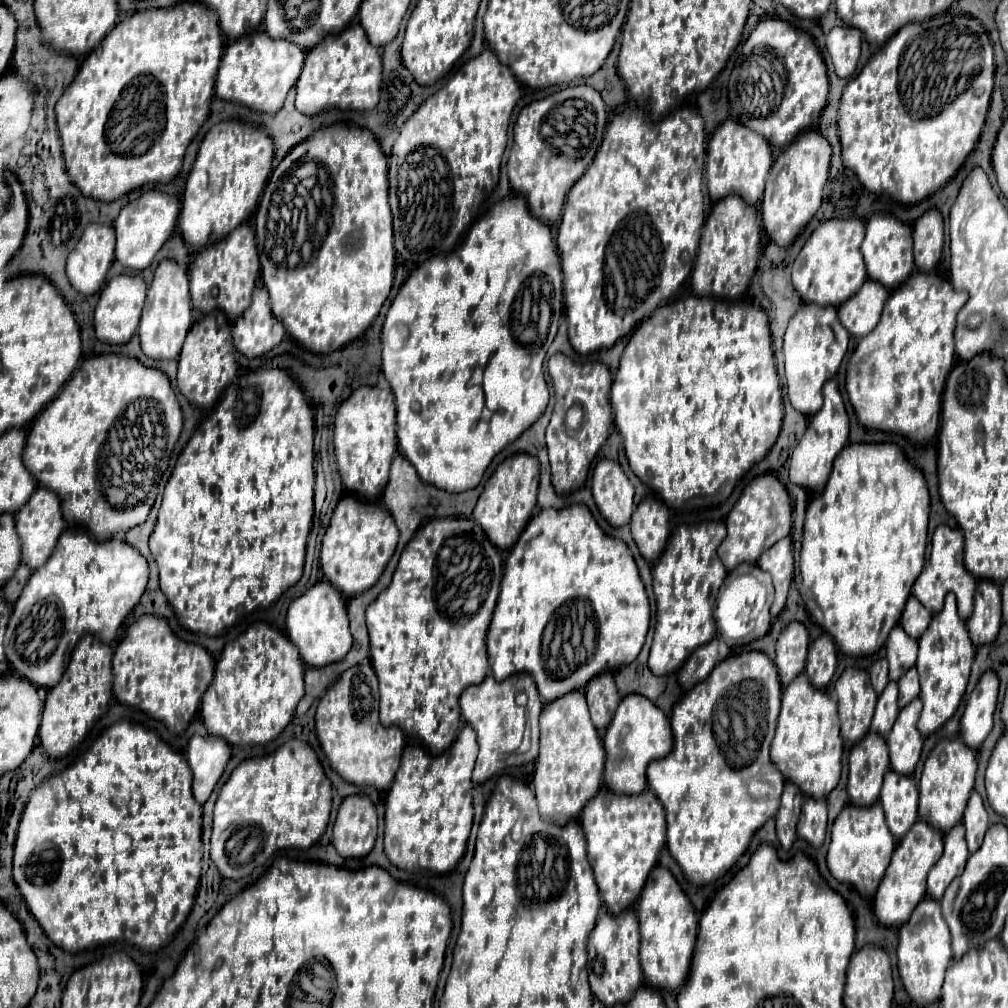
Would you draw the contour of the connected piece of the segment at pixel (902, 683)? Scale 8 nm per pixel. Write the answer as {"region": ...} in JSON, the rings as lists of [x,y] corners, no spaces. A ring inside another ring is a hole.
{"region":[[[909,669],[899,679],[899,707],[903,709],[915,697],[919,697],[919,677],[917,677],[917,669]]]}

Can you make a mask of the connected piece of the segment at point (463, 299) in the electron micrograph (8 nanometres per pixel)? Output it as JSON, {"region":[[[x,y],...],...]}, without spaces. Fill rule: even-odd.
{"region":[[[519,195],[505,197],[503,201],[495,203],[477,223],[471,225],[469,233],[465,233],[461,245],[455,251],[425,261],[409,275],[409,279],[397,293],[393,305],[389,307],[389,313],[383,325],[383,333],[381,333],[383,365],[381,369],[395,395],[399,449],[403,457],[409,463],[413,463],[421,481],[437,489],[445,489],[449,493],[463,493],[467,489],[475,489],[481,483],[483,473],[493,461],[493,457],[501,449],[505,449],[509,443],[513,443],[523,431],[527,431],[545,413],[549,395],[547,395],[547,385],[543,377],[543,359],[557,333],[561,313],[563,313],[561,263],[559,263],[559,255],[555,253],[553,235],[545,223],[531,217],[527,209],[527,201]],[[531,275],[545,275],[549,279],[549,285],[553,291],[549,329],[545,337],[539,337],[539,343],[527,345],[527,353],[531,353],[529,357],[531,367],[527,365],[525,407],[493,413],[493,417],[487,423],[489,425],[487,433],[483,433],[483,429],[475,429],[477,423],[473,423],[473,417],[471,417],[471,409],[473,409],[471,391],[473,389],[467,389],[467,381],[471,379],[475,367],[485,367],[489,363],[489,357],[507,337],[505,327],[509,329],[511,325],[513,303],[525,279],[529,279]]]}

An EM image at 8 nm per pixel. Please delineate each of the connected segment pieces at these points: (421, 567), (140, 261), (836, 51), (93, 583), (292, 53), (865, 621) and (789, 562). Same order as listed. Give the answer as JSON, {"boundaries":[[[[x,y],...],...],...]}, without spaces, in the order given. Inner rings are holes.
{"boundaries":[[[[433,519],[421,525],[413,541],[405,545],[391,585],[367,609],[371,663],[381,691],[381,725],[401,727],[433,755],[449,749],[461,729],[461,691],[469,685],[479,685],[487,677],[489,657],[485,637],[497,603],[501,575],[503,567],[497,547],[473,519]]],[[[147,191],[137,201],[131,201],[129,205],[125,205],[113,223],[117,233],[115,259],[123,267],[131,267],[137,271],[147,269],[153,257],[157,255],[157,251],[163,247],[163,243],[173,235],[177,217],[179,217],[179,199],[169,197],[167,193],[161,193],[161,191]]],[[[835,27],[827,33],[827,51],[833,59],[835,73],[849,77],[859,63],[861,31],[857,27]]],[[[87,531],[63,533],[49,561],[31,573],[13,607],[5,633],[5,657],[13,673],[37,689],[57,685],[73,643],[91,633],[101,643],[113,645],[119,627],[139,603],[147,583],[149,565],[145,557],[127,543],[97,543]]],[[[255,31],[229,43],[229,47],[225,49],[217,73],[215,95],[223,101],[251,107],[251,111],[275,115],[281,111],[289,89],[297,83],[303,61],[305,51],[301,47],[283,39],[271,39],[265,31]]],[[[893,443],[845,447],[829,475],[827,487],[807,507],[801,547],[801,597],[813,619],[833,637],[847,657],[869,657],[877,653],[889,631],[899,623],[911,587],[925,565],[929,521],[929,491],[923,473],[907,463],[903,451]]],[[[785,537],[779,543],[775,543],[771,549],[767,549],[761,559],[757,561],[757,565],[763,571],[769,571],[773,577],[773,585],[775,585],[775,603],[771,607],[773,619],[783,611],[785,601],[787,601],[787,593],[791,587],[791,579],[793,579],[793,551],[791,551],[791,539]]]]}

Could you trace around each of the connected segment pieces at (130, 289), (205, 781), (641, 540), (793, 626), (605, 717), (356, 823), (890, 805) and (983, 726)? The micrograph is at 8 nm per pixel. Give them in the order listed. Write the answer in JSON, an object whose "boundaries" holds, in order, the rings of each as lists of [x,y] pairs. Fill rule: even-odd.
{"boundaries":[[[[117,275],[105,285],[105,289],[101,291],[99,303],[95,307],[95,321],[93,321],[95,337],[101,343],[123,345],[135,335],[139,317],[141,317],[141,309],[143,309],[143,301],[145,301],[145,291],[147,291],[147,285],[137,275]]],[[[199,735],[191,737],[187,747],[187,763],[193,771],[193,797],[201,805],[209,799],[217,781],[221,779],[229,757],[229,745],[223,739],[205,739]]],[[[657,495],[645,497],[633,517],[631,517],[631,535],[639,547],[645,561],[655,563],[661,557],[667,537],[669,537],[669,509]]],[[[797,621],[789,623],[789,627],[783,629],[783,633],[779,635],[775,665],[779,669],[779,679],[783,687],[789,685],[789,681],[797,677],[797,673],[803,673],[807,647],[809,647],[807,629]]],[[[607,671],[607,673],[597,675],[593,681],[589,681],[589,685],[585,689],[585,699],[587,699],[595,729],[599,733],[603,733],[607,729],[607,725],[611,723],[615,709],[621,701],[613,675]]],[[[351,795],[343,799],[333,825],[333,845],[341,857],[365,857],[377,837],[377,813],[369,797]]],[[[893,771],[885,773],[879,801],[885,811],[885,821],[889,825],[889,831],[897,841],[917,821],[917,799],[919,793],[911,777]]],[[[987,671],[967,699],[967,707],[961,717],[959,735],[963,743],[975,751],[983,745],[985,737],[993,727],[997,693],[999,693],[999,679],[995,673]]]]}

